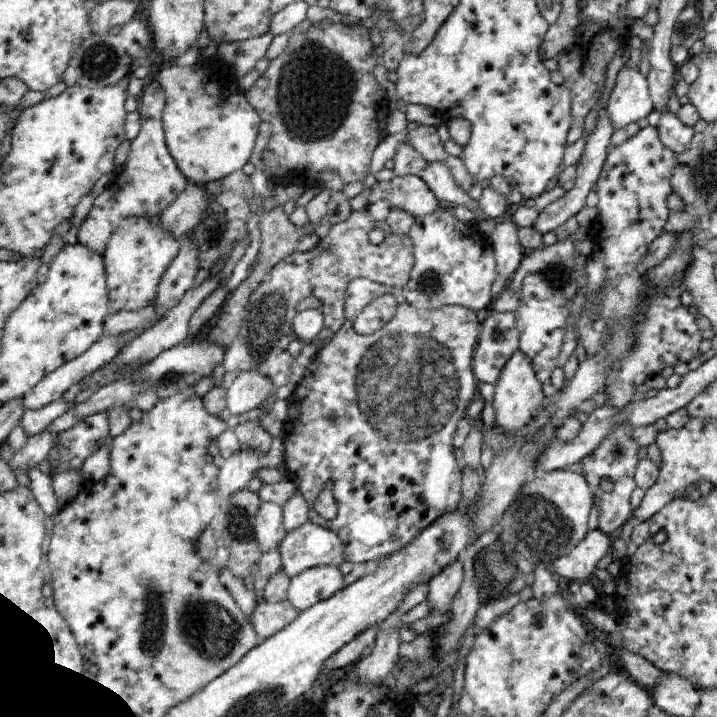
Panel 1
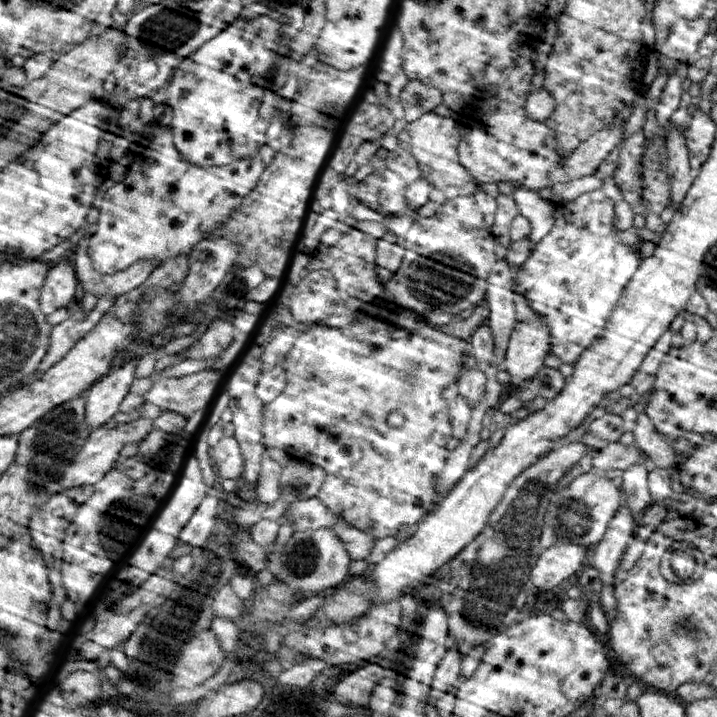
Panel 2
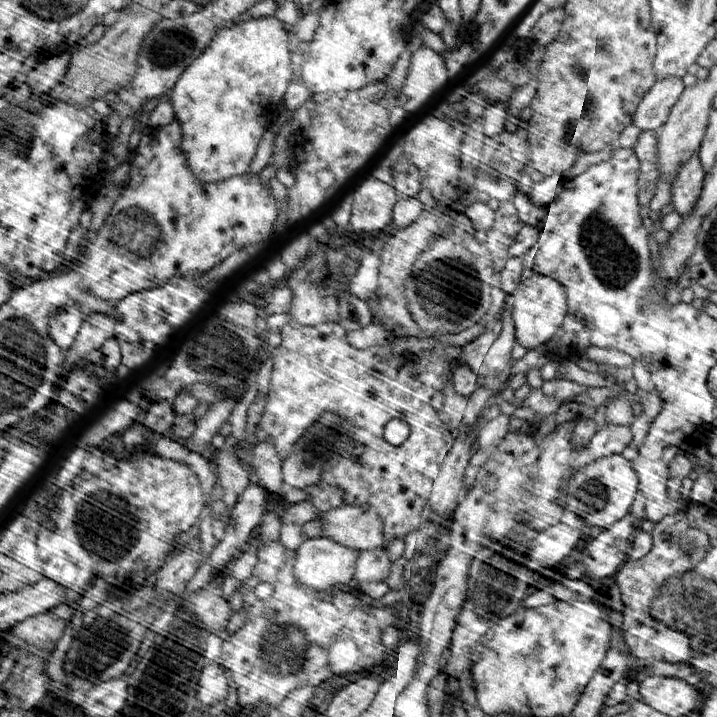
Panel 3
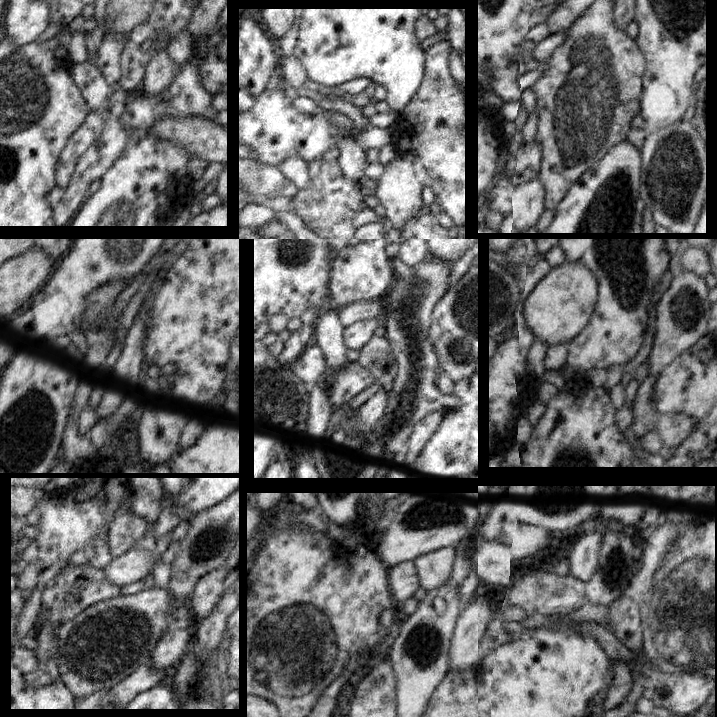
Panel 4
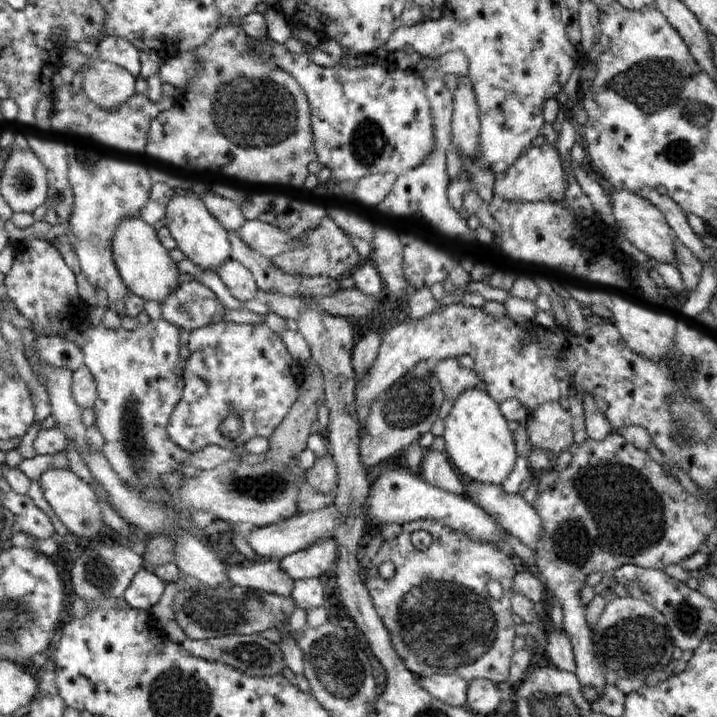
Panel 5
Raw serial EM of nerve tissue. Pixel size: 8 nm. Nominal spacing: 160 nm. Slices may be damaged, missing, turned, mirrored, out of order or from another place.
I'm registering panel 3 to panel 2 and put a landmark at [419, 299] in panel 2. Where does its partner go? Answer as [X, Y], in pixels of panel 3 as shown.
[415, 311]

